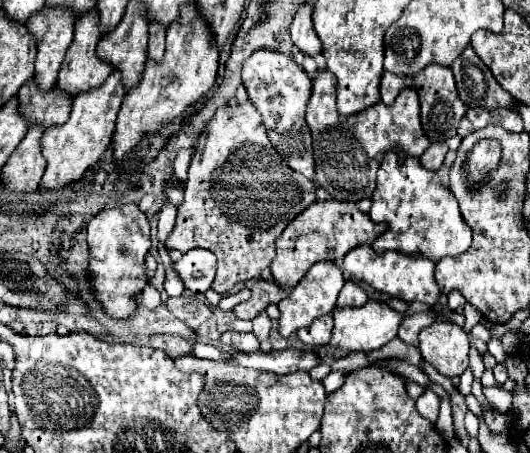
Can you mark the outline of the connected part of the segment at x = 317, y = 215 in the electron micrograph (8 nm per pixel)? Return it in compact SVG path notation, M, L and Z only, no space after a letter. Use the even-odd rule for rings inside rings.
M315 201L277 237L277 255L271 263L273 279L283 289L293 289L311 265L319 261L343 259L353 247L373 243L381 233L385 233L385 223L373 223L365 213L359 211L355 201Z

